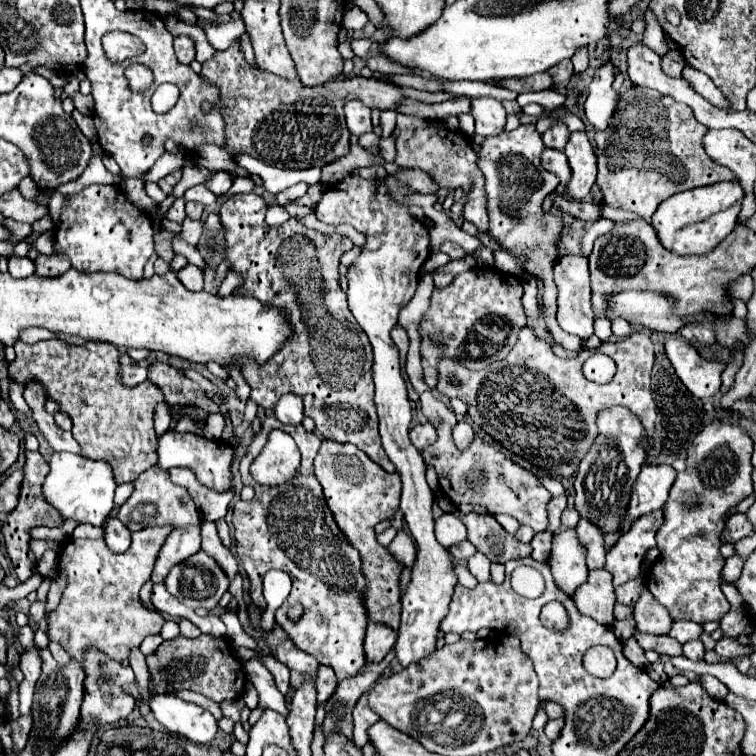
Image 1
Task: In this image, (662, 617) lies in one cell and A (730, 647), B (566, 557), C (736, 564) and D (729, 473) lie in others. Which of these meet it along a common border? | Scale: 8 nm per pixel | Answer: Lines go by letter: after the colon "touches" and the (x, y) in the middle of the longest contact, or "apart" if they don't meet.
A: apart
B: apart
C: apart
D: touches (660, 603)

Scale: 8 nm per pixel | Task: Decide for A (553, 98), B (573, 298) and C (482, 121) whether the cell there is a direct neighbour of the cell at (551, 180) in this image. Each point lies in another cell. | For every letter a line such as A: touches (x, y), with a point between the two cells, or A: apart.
A: apart
B: touches (556, 305)
C: touches (494, 134)

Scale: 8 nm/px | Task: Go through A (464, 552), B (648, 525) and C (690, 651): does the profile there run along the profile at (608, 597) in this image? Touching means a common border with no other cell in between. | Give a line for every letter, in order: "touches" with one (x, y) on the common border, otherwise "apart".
A: apart
B: touches (611, 576)
C: apart

